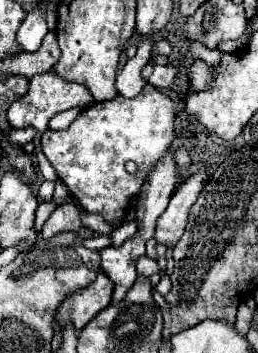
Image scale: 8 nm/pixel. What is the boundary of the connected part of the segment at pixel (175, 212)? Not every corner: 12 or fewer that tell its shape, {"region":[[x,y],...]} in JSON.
{"region":[[200,167],[172,195],[160,215],[154,239],[176,245],[192,203],[206,185]]}

